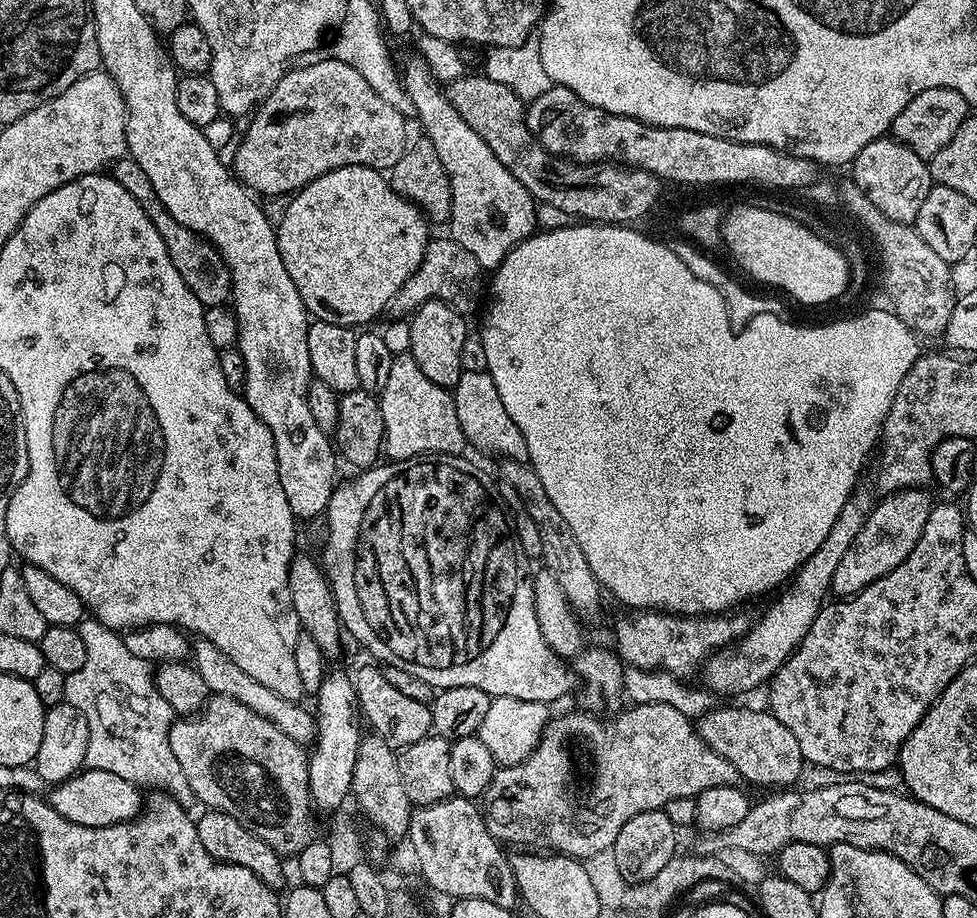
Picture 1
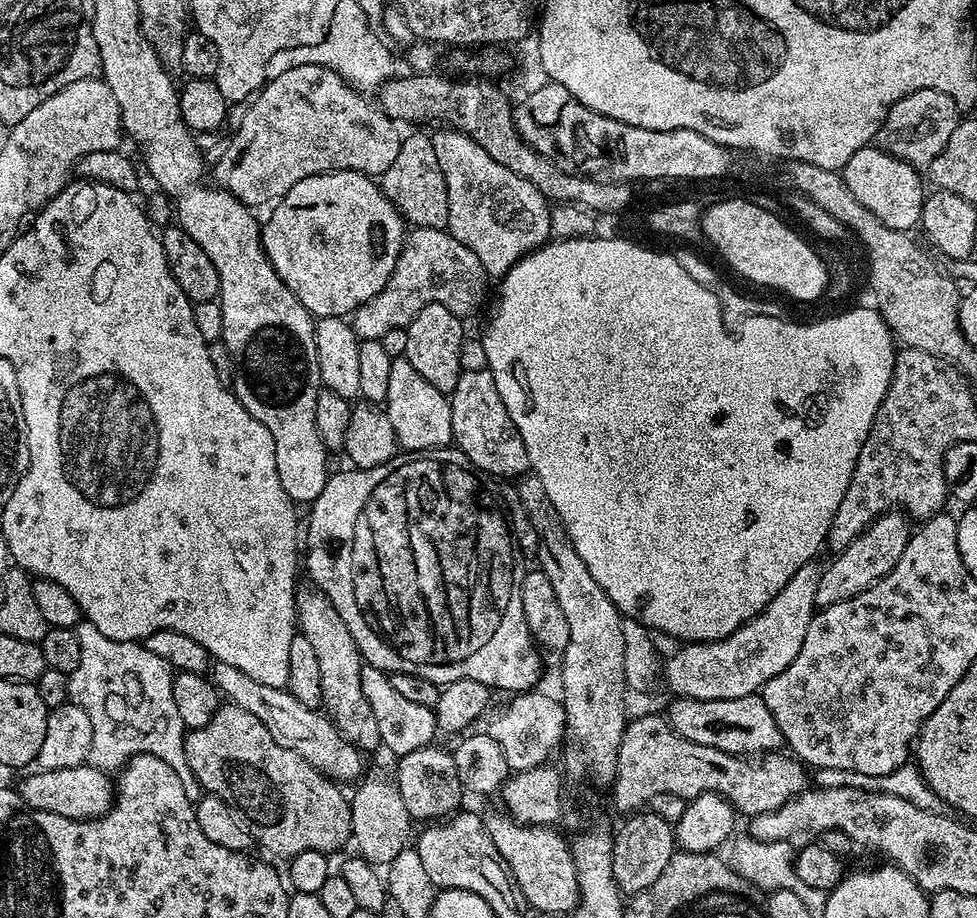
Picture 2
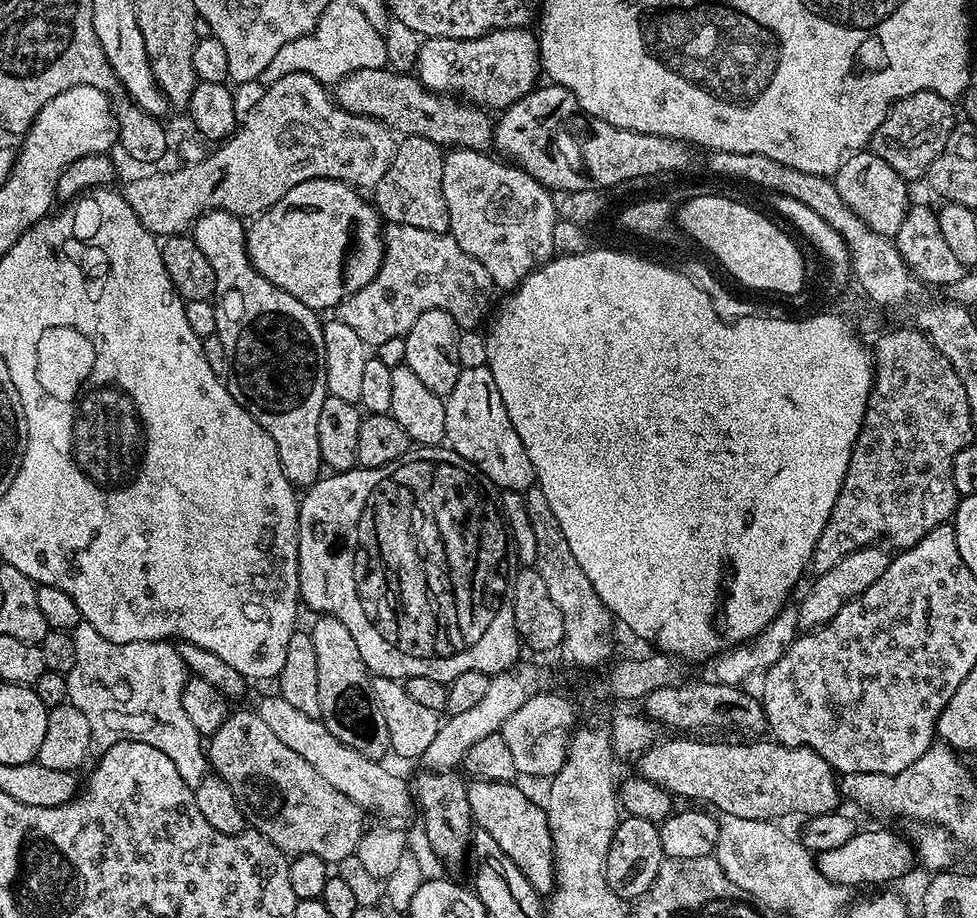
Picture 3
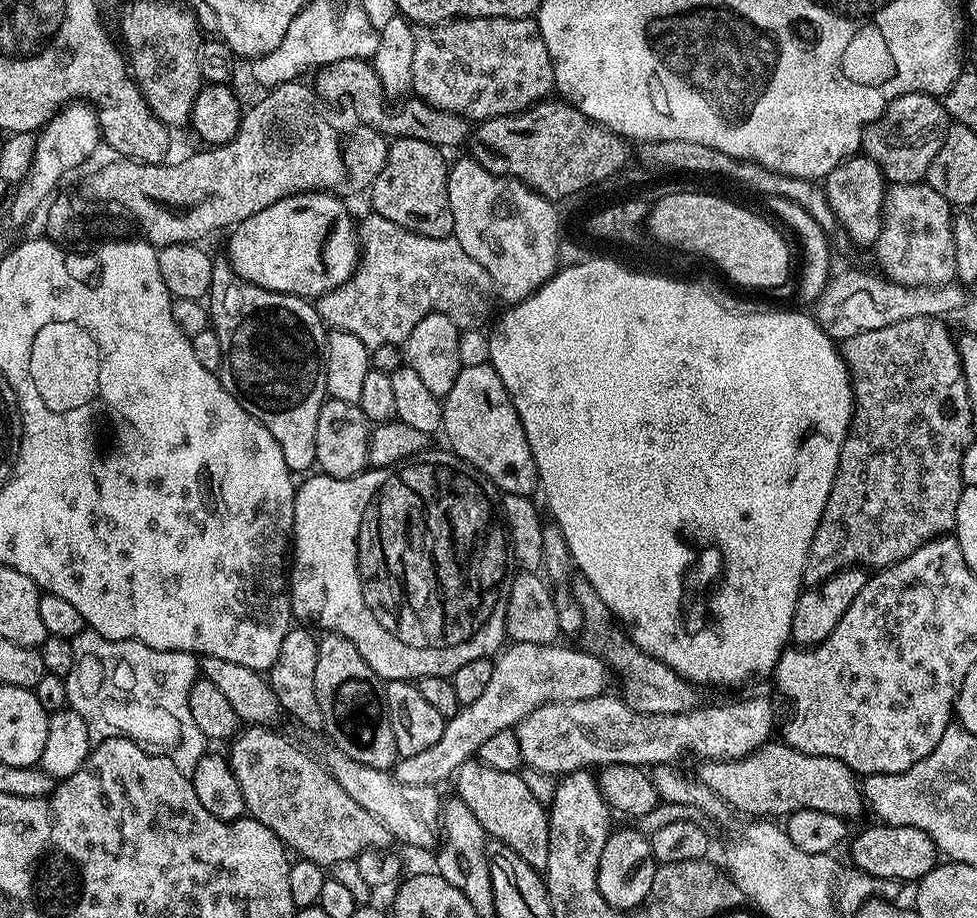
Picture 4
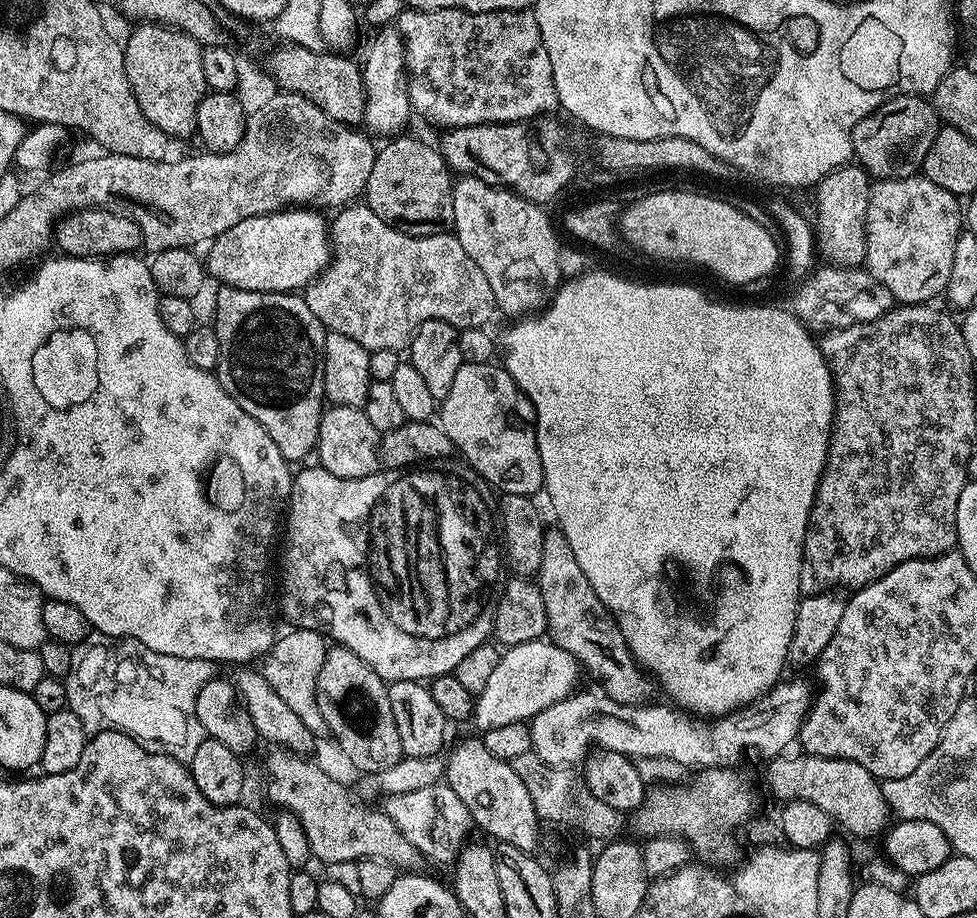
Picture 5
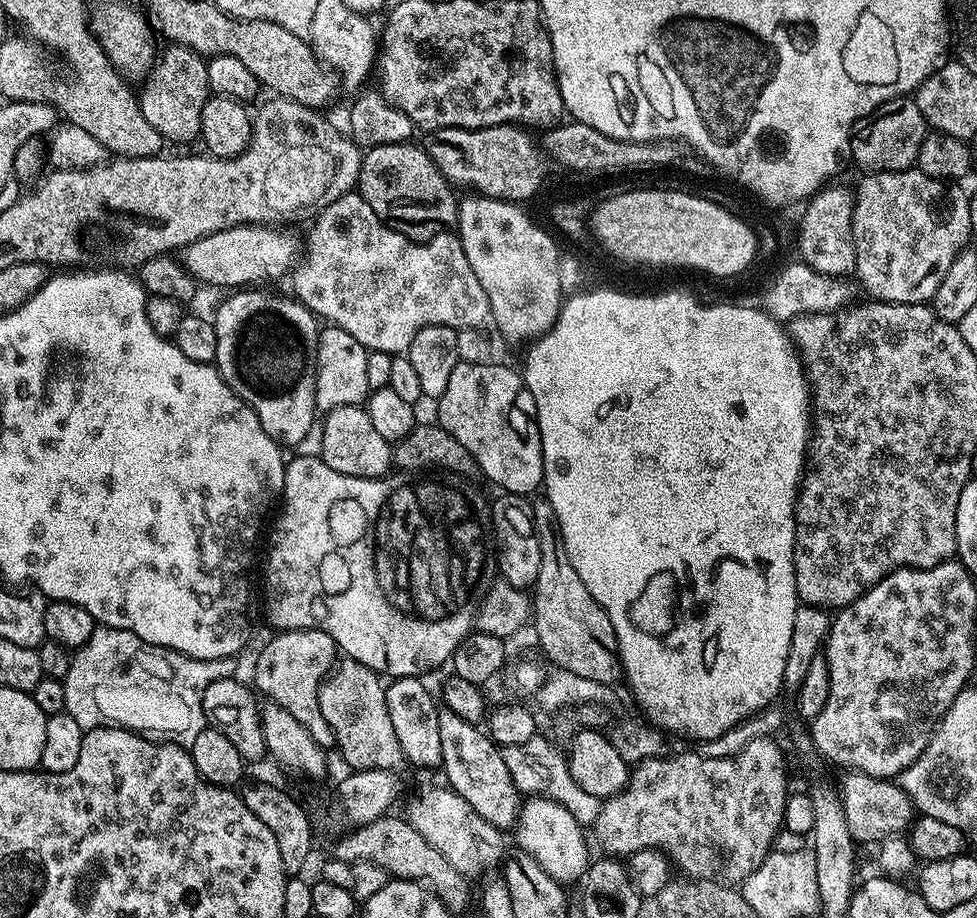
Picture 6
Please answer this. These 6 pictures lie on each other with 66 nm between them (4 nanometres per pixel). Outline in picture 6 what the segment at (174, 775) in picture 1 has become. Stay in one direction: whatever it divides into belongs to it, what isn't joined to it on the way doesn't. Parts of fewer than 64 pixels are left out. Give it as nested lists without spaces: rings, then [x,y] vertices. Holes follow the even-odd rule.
[[[97,626],[90,634],[90,638],[82,647],[75,649],[72,665],[66,675],[64,675],[64,689],[66,690],[66,706],[64,711],[74,718],[74,722],[78,722],[78,726],[85,730],[90,728],[103,728],[105,726],[115,726],[117,728],[127,728],[131,731],[141,734],[156,734],[152,732],[161,732],[161,737],[167,738],[169,741],[175,742],[181,746],[191,746],[194,738],[198,738],[198,734],[206,726],[206,717],[204,714],[204,703],[202,702],[202,694],[206,690],[206,686],[210,686],[210,682],[222,680],[233,675],[231,659],[227,660],[195,660],[193,656],[184,656],[180,652],[171,652],[169,648],[159,648],[156,644],[147,644],[142,638],[138,638],[133,632],[127,632],[121,628],[106,628]]]

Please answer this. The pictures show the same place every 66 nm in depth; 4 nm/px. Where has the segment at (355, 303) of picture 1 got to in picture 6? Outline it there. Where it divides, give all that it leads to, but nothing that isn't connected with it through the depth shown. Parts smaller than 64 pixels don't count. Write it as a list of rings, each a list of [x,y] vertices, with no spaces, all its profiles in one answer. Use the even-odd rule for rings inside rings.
[[[244,224],[237,228],[227,228],[222,232],[215,232],[204,236],[198,242],[187,244],[179,249],[178,259],[184,268],[201,285],[213,284],[216,288],[228,288],[224,290],[240,290],[245,286],[260,286],[263,280],[280,280],[293,271],[298,260],[298,253],[302,244],[292,232],[284,232],[280,226],[265,226],[262,224]]]

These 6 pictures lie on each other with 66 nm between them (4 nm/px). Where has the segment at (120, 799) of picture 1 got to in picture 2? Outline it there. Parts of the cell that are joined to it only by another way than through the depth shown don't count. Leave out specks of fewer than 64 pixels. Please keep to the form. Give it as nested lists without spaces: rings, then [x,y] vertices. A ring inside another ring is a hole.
[[[87,762],[62,770],[41,767],[36,771],[40,772],[29,771],[29,776],[18,787],[20,799],[34,810],[62,814],[62,818],[71,820],[95,820],[108,811],[114,799],[114,784],[109,773],[103,768],[94,768]]]

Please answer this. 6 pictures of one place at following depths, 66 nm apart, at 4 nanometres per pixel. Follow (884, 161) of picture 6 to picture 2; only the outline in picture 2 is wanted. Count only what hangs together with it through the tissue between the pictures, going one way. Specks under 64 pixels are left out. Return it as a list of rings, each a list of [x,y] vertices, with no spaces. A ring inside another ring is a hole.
[[[914,90],[914,94],[906,94],[906,98],[890,106],[874,144],[894,158],[914,165],[917,170],[924,170],[942,154],[942,146],[946,146],[961,118],[961,109],[946,94],[938,90]]]

